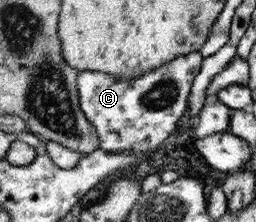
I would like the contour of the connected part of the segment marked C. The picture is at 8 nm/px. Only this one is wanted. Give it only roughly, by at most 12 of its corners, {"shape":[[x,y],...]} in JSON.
{"shape":[[201,51],[142,78],[85,71],[81,104],[111,153],[179,127]]}

